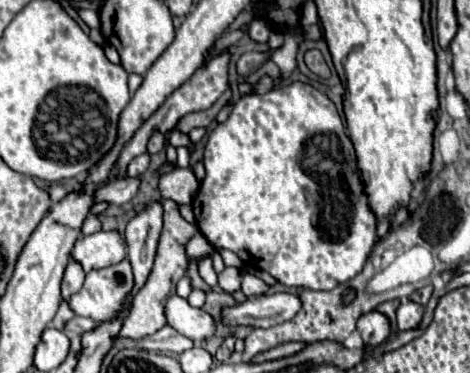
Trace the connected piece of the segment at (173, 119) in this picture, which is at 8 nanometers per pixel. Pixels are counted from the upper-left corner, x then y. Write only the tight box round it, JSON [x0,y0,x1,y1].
[114,54,230,180]

